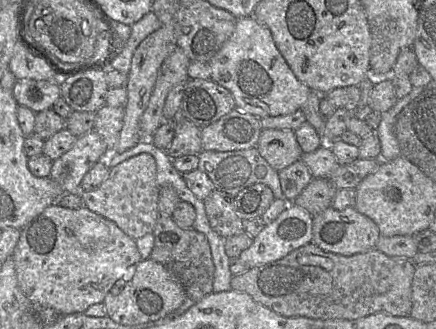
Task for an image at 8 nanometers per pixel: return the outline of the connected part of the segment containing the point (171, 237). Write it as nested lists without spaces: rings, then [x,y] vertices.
[[[159,215],[153,229],[154,246],[150,259],[165,266],[182,284],[187,298],[195,303],[206,295],[213,293],[214,263],[212,260],[211,250],[206,236],[192,228],[180,228],[169,216]]]

